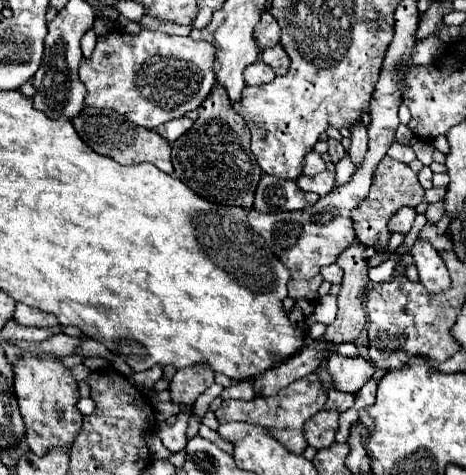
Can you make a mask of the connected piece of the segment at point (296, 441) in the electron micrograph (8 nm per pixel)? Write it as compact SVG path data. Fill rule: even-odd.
M310 373L308 377L302 377L300 381L294 381L292 385L284 387L276 397L254 397L250 401L222 401L220 409L214 411L218 423L230 423L230 421L244 421L252 425L264 427L276 441L280 441L290 453L302 455L308 447L304 441L304 421L308 421L312 415L322 411L326 405L326 393L322 389L322 383L316 373Z

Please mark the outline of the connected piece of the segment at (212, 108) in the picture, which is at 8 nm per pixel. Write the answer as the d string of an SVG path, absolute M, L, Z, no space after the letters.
M218 85L212 89L210 97L204 99L204 105L200 105L198 119L192 129L172 143L172 161L176 177L196 195L212 203L252 209L254 191L258 179L262 177L262 169L252 157L250 129L246 127L246 121L234 111L232 105L228 105L228 97L224 97L224 89Z

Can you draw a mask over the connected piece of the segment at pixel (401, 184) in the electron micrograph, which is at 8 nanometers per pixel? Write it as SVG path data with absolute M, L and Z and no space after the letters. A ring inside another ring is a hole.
M386 155L380 161L380 165L374 173L374 183L370 187L370 195L364 201L360 201L360 205L356 209L350 211L350 219L352 219L352 225L354 225L356 239L366 247L374 247L378 253L384 253L386 247L388 247L388 241L392 237L392 233L388 231L390 217L402 207L420 205L422 199L424 199L424 189L418 183L416 173L408 165Z

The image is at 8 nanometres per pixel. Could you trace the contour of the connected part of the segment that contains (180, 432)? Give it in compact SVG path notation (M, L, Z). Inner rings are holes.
M178 413L178 421L172 427L168 427L168 425L158 427L158 437L162 439L164 447L170 453L184 451L184 447L186 447L186 425L188 425L188 413Z

